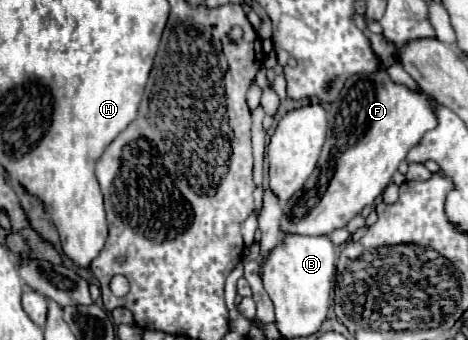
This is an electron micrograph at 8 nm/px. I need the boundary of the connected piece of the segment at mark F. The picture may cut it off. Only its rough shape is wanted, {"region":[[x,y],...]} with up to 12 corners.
{"region":[[385,71],[331,103],[315,173],[281,233],[329,235],[385,191],[437,127]]}

